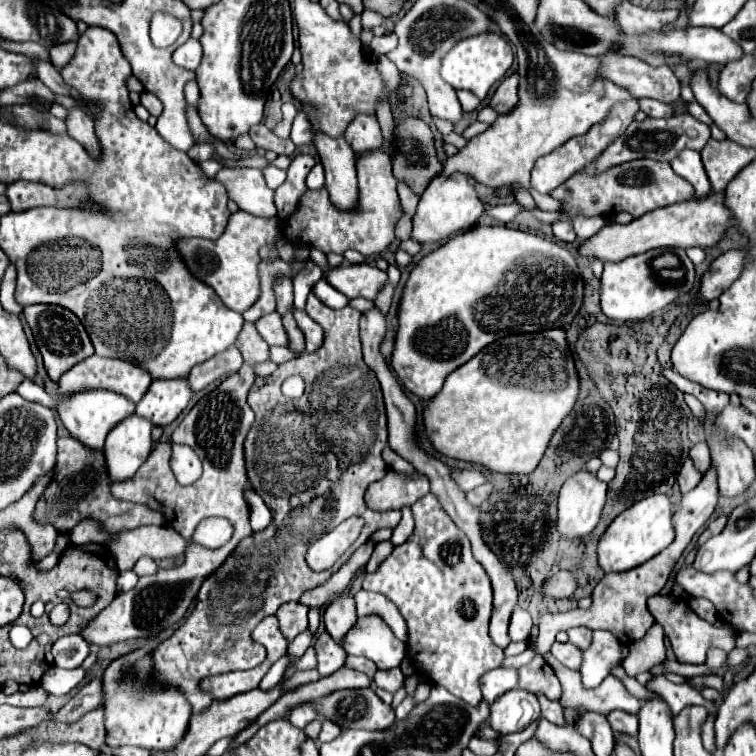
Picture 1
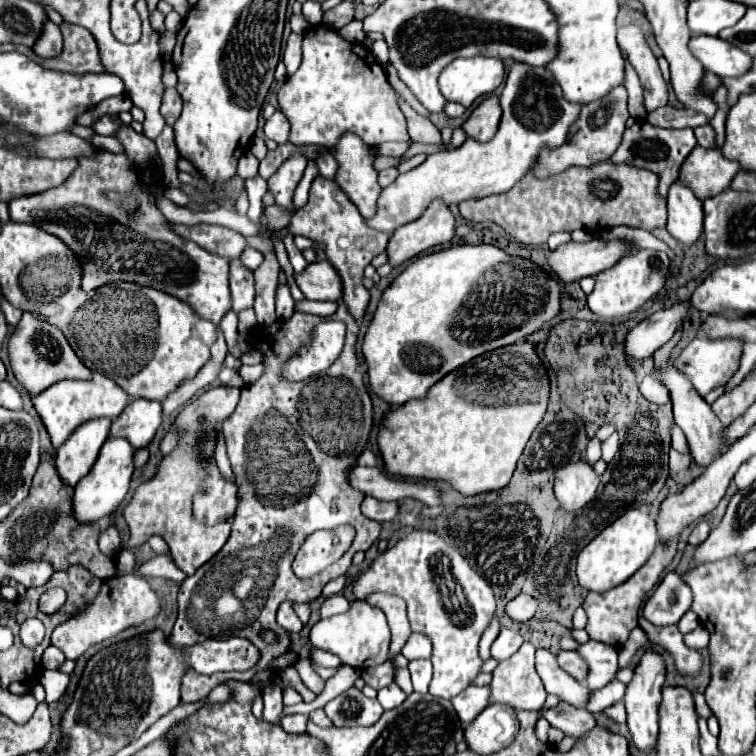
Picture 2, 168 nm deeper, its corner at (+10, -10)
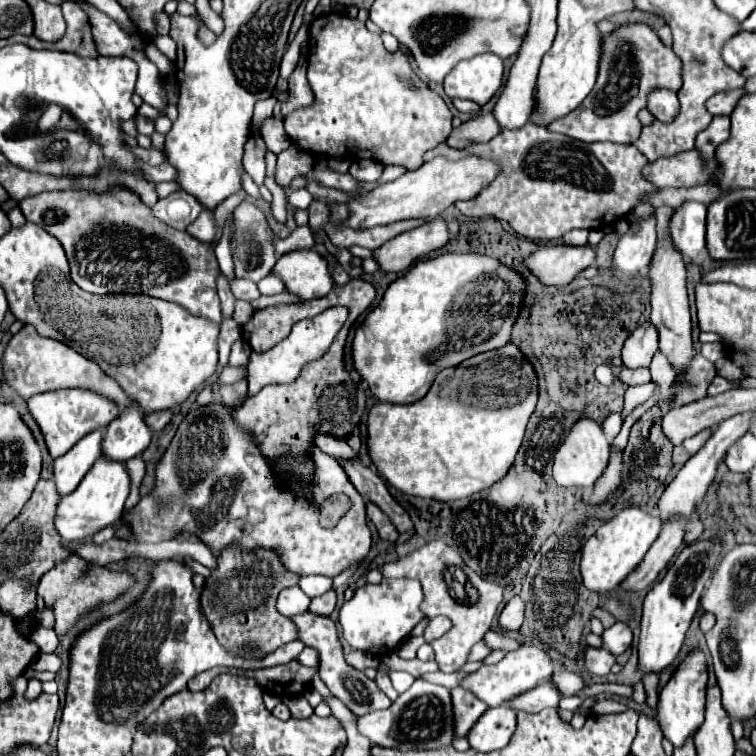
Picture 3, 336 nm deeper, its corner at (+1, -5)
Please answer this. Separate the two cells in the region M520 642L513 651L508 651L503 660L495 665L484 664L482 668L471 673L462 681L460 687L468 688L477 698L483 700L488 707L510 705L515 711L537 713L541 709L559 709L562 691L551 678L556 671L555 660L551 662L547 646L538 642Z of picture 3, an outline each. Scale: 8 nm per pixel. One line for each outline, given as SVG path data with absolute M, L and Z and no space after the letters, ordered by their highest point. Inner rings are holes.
M521 641L520 646L513 651L508 651L505 658L497 662L497 664L484 664L482 668L471 673L462 681L460 687L471 690L488 707L497 707L510 705L515 698L522 697L522 695L530 693L531 690L544 684L544 682L551 681L556 668L555 660L551 662L551 658L547 654L547 651L550 652L549 648L538 642L525 642L529 644L524 644L524 641Z
M549 681L522 695L517 697L510 703L510 708L515 711L526 711L537 713L541 709L559 709L561 702L562 691L555 683Z

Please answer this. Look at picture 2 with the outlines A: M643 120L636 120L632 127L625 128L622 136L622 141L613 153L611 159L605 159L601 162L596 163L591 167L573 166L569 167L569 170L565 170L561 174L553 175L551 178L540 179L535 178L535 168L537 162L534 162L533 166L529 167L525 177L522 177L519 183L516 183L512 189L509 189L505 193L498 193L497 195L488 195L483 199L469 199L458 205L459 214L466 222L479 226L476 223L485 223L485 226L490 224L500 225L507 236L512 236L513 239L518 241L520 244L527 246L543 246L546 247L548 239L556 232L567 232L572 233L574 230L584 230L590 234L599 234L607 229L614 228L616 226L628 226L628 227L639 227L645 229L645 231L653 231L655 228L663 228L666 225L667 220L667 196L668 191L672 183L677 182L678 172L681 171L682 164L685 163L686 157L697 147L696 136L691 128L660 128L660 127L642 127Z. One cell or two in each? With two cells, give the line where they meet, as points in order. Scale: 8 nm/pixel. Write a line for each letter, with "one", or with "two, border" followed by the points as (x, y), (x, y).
A: two, border (610, 159), (616, 163), (626, 163), (651, 170), (658, 178), (656, 192), (665, 199)

